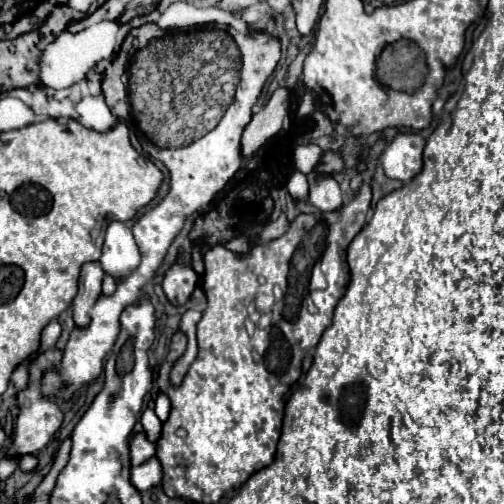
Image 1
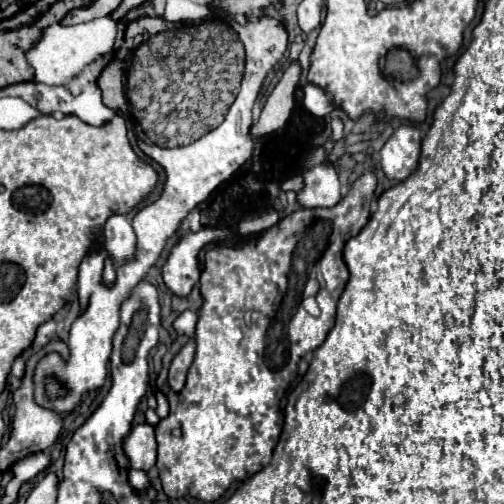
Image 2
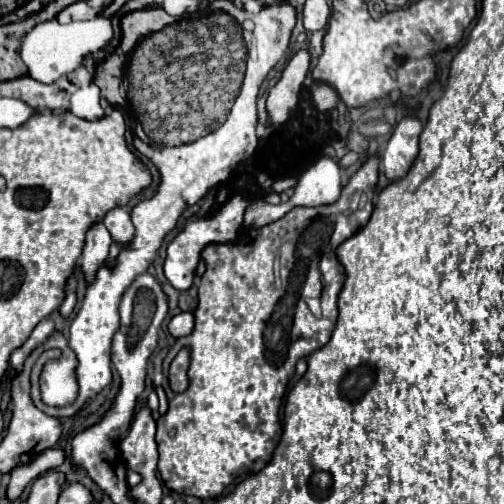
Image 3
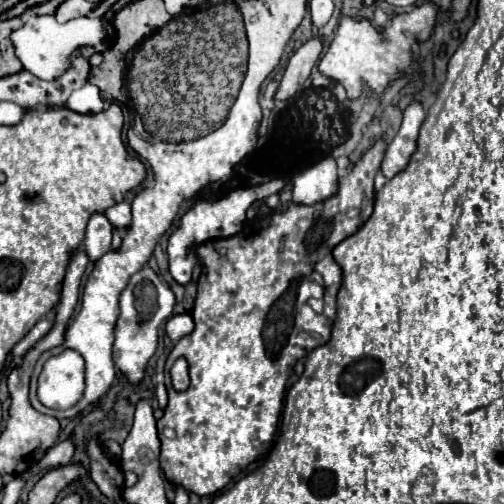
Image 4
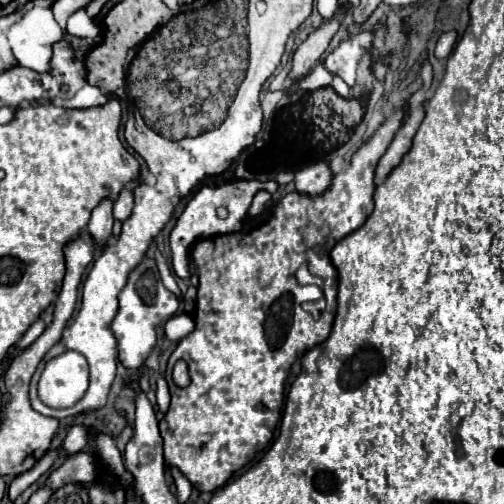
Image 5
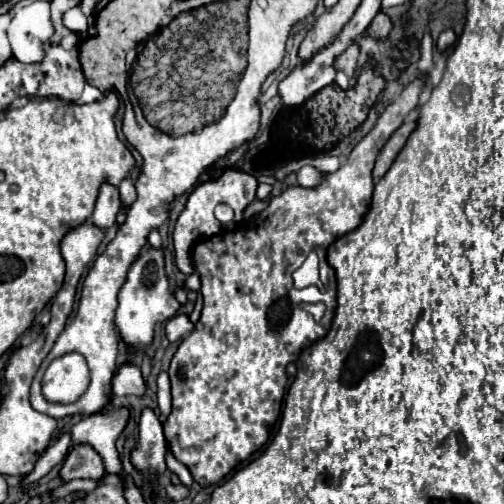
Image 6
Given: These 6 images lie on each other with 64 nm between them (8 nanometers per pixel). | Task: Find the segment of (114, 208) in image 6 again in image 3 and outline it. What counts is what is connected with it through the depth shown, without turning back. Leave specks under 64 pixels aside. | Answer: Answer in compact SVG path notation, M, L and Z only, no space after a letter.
M94 224L90 228L90 232L86 234L86 246L80 258L80 272L86 280L86 284L90 284L96 278L98 268L104 266L104 260L108 256L108 248L110 248L110 236L108 230L104 228L104 224Z

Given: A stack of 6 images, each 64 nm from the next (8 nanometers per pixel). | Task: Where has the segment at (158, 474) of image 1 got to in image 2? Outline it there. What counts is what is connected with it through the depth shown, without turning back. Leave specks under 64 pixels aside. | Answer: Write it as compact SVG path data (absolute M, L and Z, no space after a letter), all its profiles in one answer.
M130 469L128 475L129 484L136 490L144 490L150 484L150 474L144 470Z

